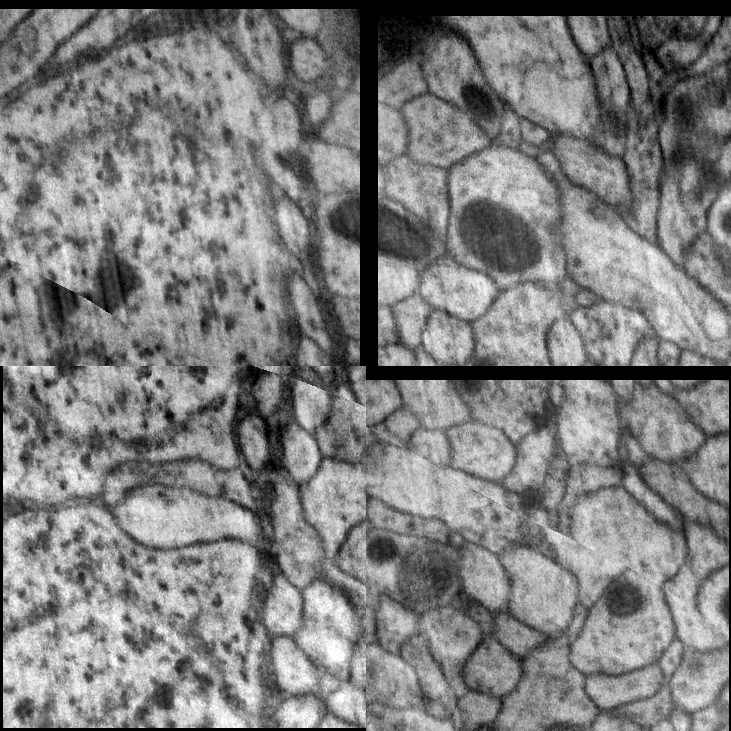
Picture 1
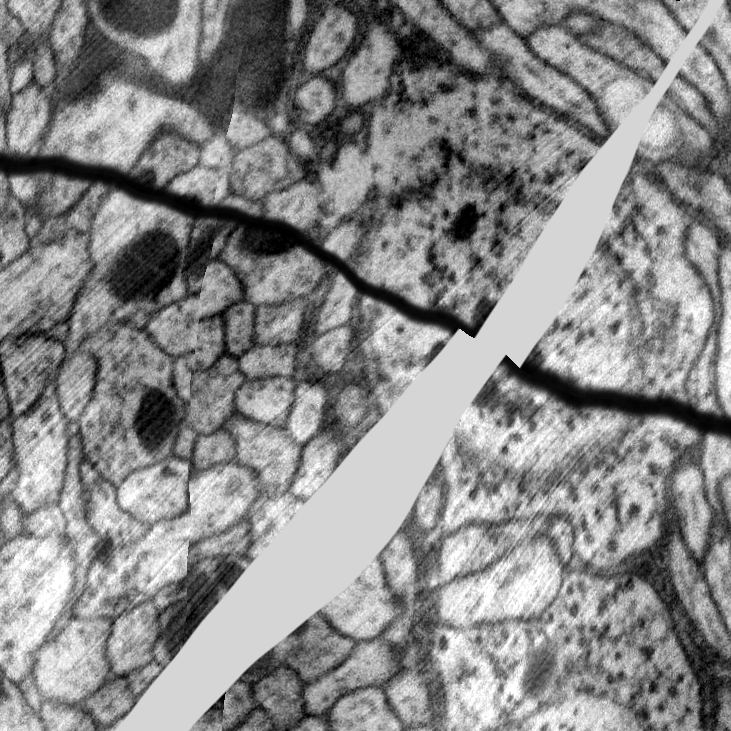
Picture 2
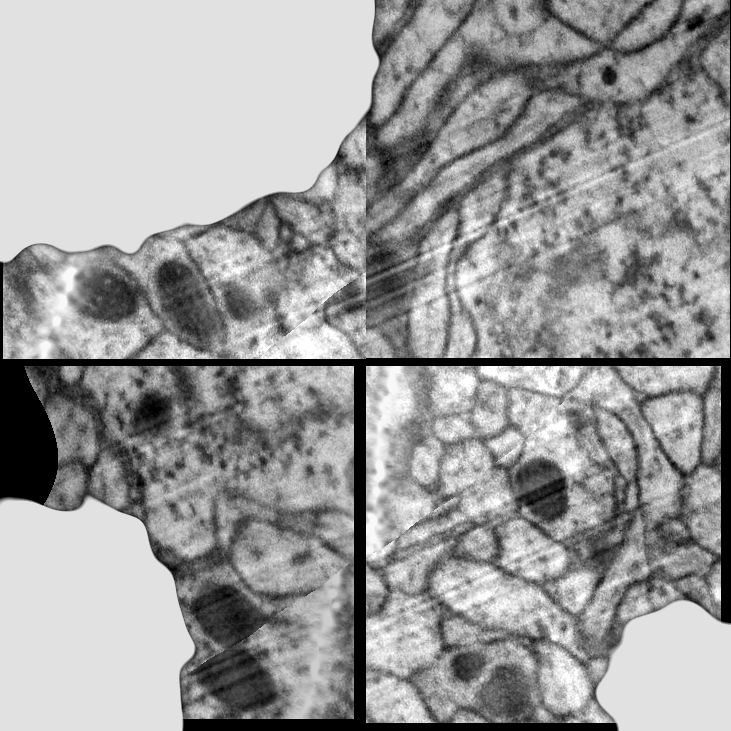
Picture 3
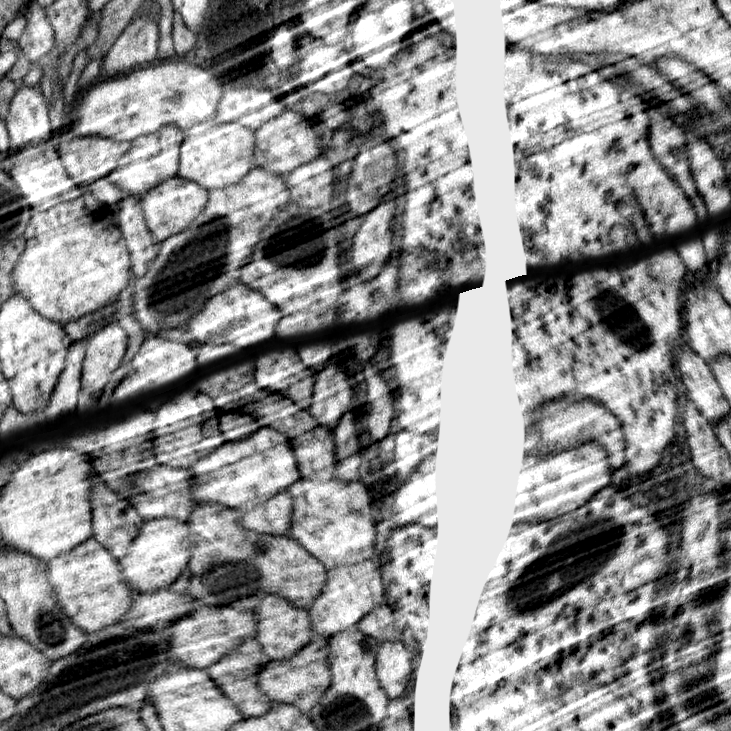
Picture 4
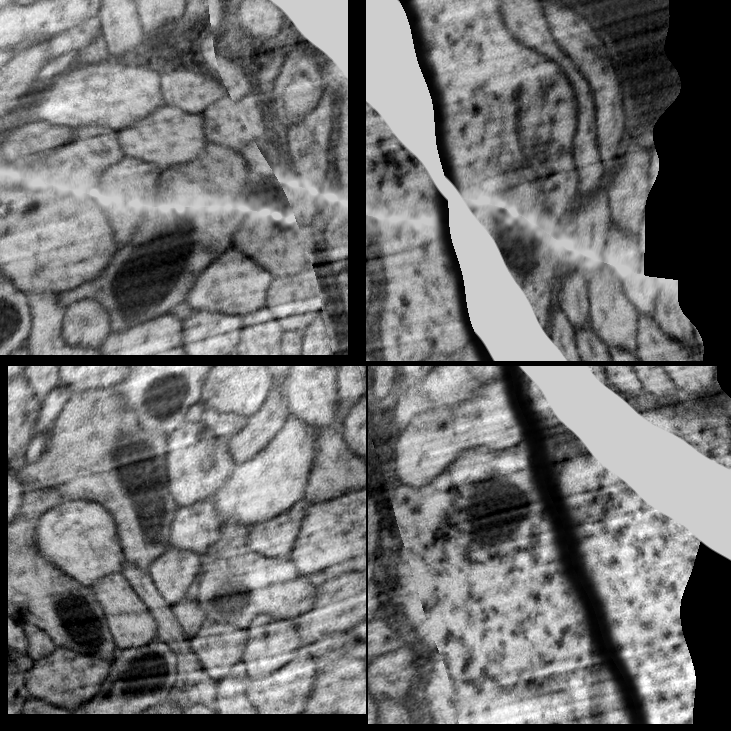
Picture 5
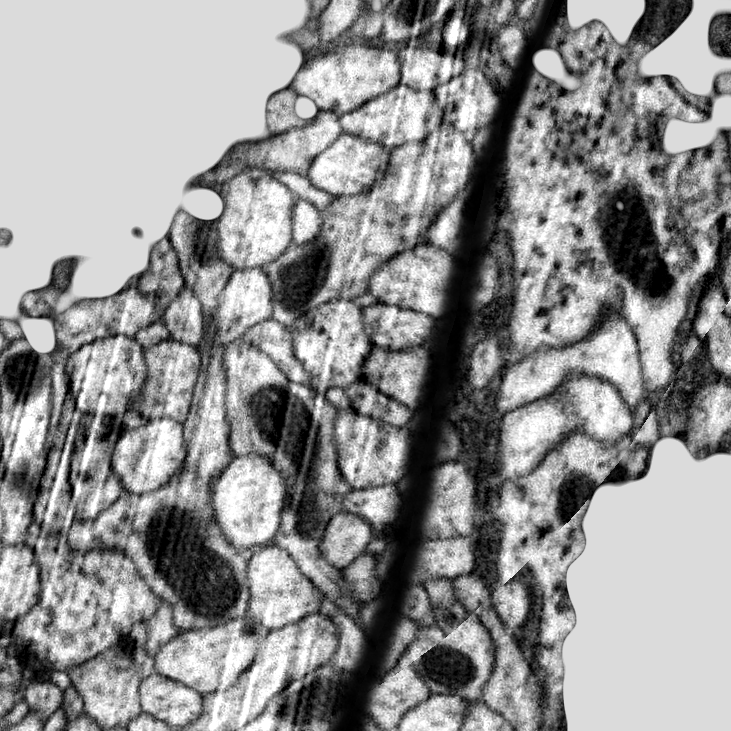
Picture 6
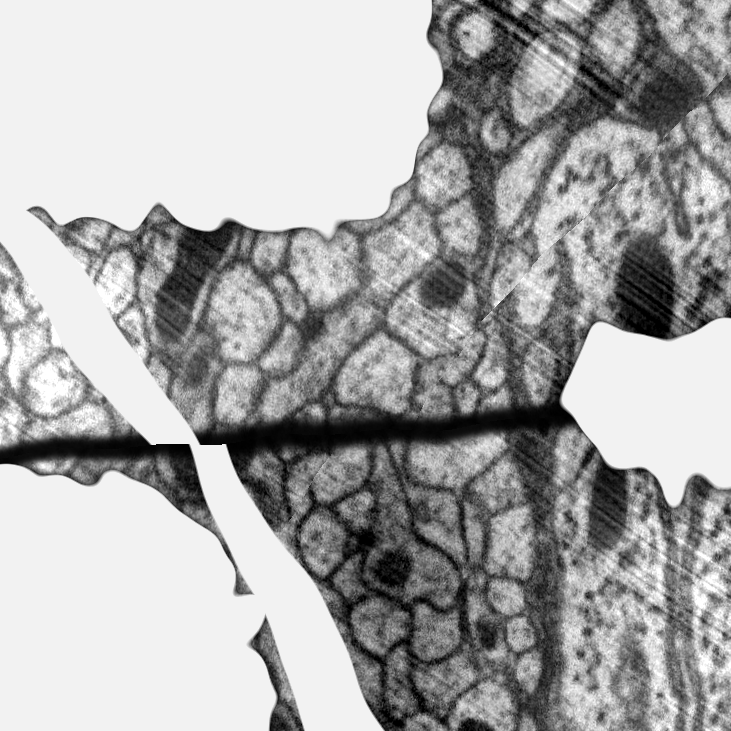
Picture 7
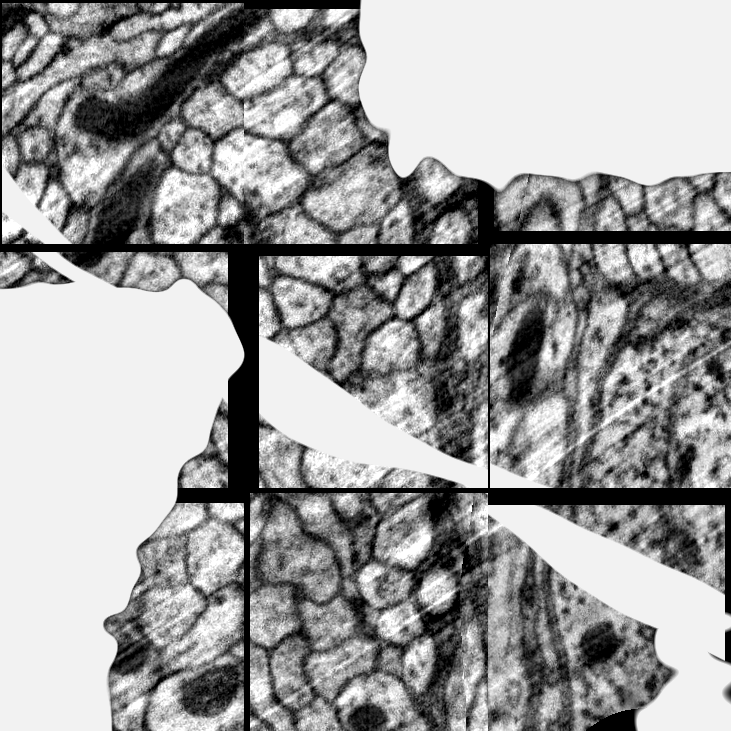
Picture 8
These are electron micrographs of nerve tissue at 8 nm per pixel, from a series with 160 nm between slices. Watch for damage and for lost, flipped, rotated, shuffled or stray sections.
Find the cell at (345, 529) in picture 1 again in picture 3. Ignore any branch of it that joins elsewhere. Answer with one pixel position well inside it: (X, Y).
(404, 637)

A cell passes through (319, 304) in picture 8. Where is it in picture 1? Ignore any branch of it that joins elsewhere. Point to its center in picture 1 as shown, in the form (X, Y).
(448, 340)

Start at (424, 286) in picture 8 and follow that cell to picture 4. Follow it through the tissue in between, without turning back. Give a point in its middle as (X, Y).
(332, 397)

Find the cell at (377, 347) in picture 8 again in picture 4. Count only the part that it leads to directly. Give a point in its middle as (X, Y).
(277, 366)

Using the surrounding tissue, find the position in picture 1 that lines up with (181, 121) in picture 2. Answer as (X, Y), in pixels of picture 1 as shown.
(442, 49)

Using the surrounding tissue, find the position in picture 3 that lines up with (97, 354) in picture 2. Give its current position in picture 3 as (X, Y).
(607, 420)

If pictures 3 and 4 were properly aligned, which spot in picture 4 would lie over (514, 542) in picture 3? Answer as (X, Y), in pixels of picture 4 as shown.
(182, 418)

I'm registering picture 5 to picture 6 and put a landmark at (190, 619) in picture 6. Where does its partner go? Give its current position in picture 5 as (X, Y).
(70, 640)

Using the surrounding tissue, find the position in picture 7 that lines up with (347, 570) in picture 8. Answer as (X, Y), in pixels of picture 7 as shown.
(470, 578)

